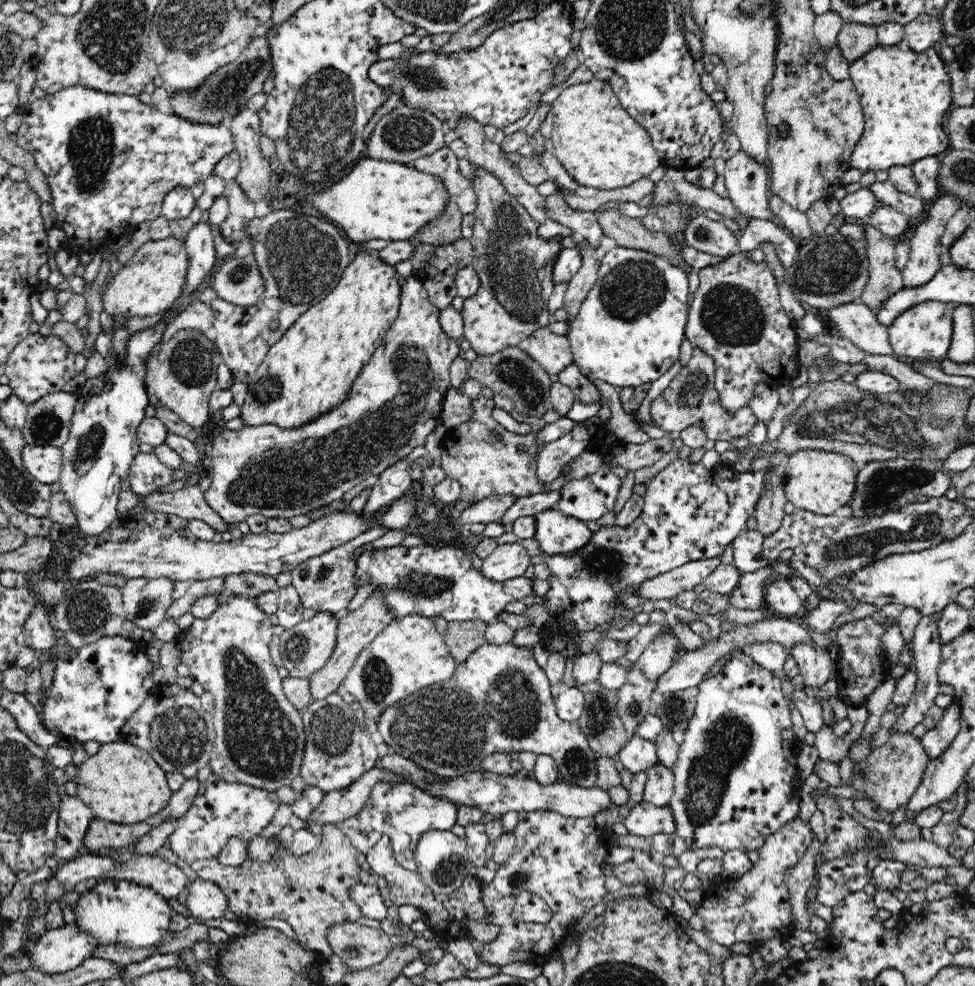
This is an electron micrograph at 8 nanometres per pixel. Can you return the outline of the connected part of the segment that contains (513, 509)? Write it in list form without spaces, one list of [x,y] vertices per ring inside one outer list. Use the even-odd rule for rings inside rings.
[[[560,491],[550,493],[538,493],[531,494],[530,496],[522,496],[515,498],[512,502],[512,506],[506,508],[502,518],[500,518],[500,524],[508,524],[508,522],[514,522],[521,516],[534,516],[546,508],[555,508],[560,500]]]

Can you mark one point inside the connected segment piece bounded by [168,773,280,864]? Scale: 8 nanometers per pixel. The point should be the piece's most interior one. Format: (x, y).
(220, 809)

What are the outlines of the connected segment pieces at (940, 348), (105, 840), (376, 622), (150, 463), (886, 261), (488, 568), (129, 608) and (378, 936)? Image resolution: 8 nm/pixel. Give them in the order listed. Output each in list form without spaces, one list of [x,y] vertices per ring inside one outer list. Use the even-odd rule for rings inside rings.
[[[926,301],[900,314],[888,327],[888,341],[897,358],[934,361],[944,359],[952,338],[952,312],[944,302]]]
[[[92,818],[88,824],[82,846],[88,850],[102,850],[102,848],[121,848],[136,842],[141,836],[152,830],[152,825],[145,821],[136,824],[118,824],[100,818]]]
[[[382,592],[371,594],[358,610],[348,613],[347,616],[338,620],[337,642],[334,644],[334,652],[330,654],[330,658],[326,660],[326,664],[322,668],[318,668],[314,674],[308,676],[308,684],[310,685],[313,701],[324,699],[326,696],[337,692],[340,682],[346,678],[348,671],[354,666],[358,655],[393,620],[393,616],[391,616],[390,611],[385,606]]]
[[[139,451],[128,468],[128,478],[126,478],[129,490],[137,495],[158,491],[175,480],[174,468],[162,464],[154,451],[148,453]]]
[[[866,220],[862,226],[869,258],[869,279],[861,299],[875,312],[904,286],[903,276],[894,263],[896,238],[882,234]]]
[[[517,540],[495,544],[494,553],[484,559],[481,572],[492,581],[503,582],[523,576],[530,565],[532,557],[528,555],[522,541]]]
[[[132,578],[126,582],[122,588],[123,609],[125,610],[125,618],[132,621],[136,627],[148,631],[153,631],[166,620],[167,610],[173,604],[174,587],[170,578],[141,579]]]
[[[358,921],[332,924],[326,928],[326,941],[342,962],[352,970],[368,968],[382,962],[393,949],[384,929],[364,926]]]

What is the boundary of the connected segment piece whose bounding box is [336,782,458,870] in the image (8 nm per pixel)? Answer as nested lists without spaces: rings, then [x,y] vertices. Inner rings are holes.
[[[378,782],[365,802],[364,808],[358,814],[337,823],[337,827],[346,834],[352,845],[359,851],[362,858],[381,840],[388,837],[395,859],[402,868],[416,870],[413,858],[421,834],[429,830],[449,830],[456,824],[457,804],[448,799],[439,799],[434,795],[424,793],[412,783],[390,785]]]

